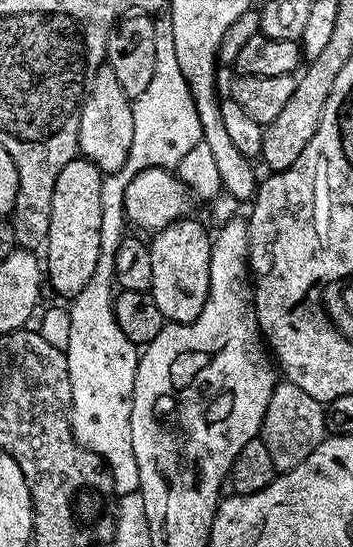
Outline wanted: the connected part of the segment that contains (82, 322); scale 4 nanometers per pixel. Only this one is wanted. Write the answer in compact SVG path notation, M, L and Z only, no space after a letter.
M170 17L155 18L155 39L157 40L157 65L153 67L153 80L149 80L149 88L141 92L139 98L131 103L133 112L133 148L129 148L129 160L116 174L104 177L101 188L101 252L97 260L97 268L93 268L93 276L79 294L70 299L69 309L69 344L65 351L69 380L71 381L71 431L75 438L87 450L93 451L97 457L106 462L114 478L116 495L120 497L138 491L140 484L140 469L137 468L137 456L133 456L133 436L131 435L131 409L133 408L133 380L137 376L140 347L121 332L115 319L115 294L111 286L115 282L115 253L125 236L125 215L123 201L129 184L142 170L149 168L178 167L193 144L203 141L201 121L198 120L197 107L190 94L189 84L177 64L176 49L173 40L173 24Z

